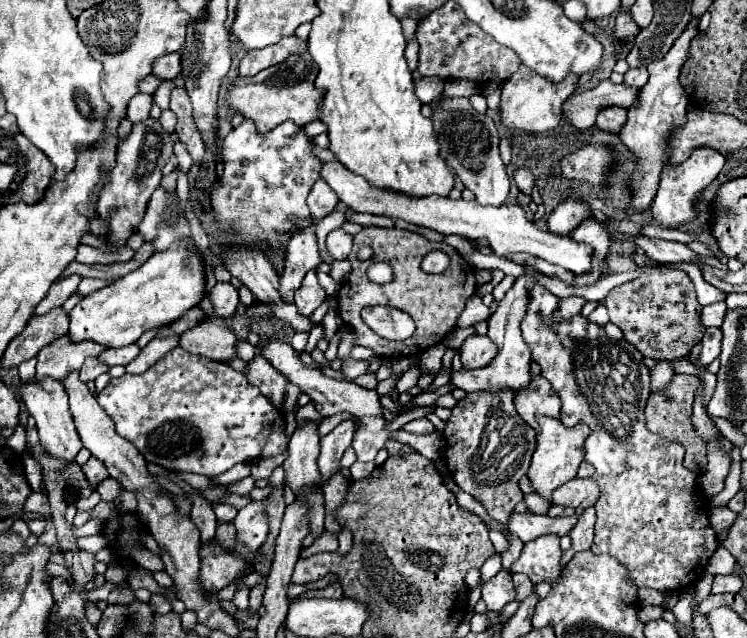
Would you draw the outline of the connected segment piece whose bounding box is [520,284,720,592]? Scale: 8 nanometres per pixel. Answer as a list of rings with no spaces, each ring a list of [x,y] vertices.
[[[536,284],[536,288],[532,288],[528,316],[524,316],[520,328],[532,350],[532,360],[540,364],[542,376],[552,384],[552,390],[562,400],[562,424],[568,426],[568,420],[574,420],[570,426],[586,424],[590,428],[590,436],[584,442],[584,454],[586,462],[596,468],[592,478],[600,486],[600,498],[594,506],[596,536],[592,552],[612,554],[620,564],[628,568],[630,576],[640,588],[658,588],[660,592],[686,588],[698,580],[698,574],[692,572],[704,572],[704,562],[708,562],[720,542],[714,528],[708,526],[708,496],[700,492],[696,476],[682,466],[684,446],[656,436],[646,428],[644,406],[650,396],[650,374],[648,366],[644,364],[644,356],[626,340],[610,340],[602,326],[586,322],[582,314],[576,316],[576,320],[568,320],[568,324],[546,328],[546,324],[540,324],[538,316],[552,316],[552,312],[556,312],[556,304],[560,304],[560,300]]]

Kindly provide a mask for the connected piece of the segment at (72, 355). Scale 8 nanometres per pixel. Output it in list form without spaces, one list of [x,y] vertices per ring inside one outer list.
[[[66,334],[38,352],[36,376],[40,378],[50,376],[50,378],[62,380],[70,370],[80,370],[82,362],[88,356],[98,356],[102,350],[104,346],[92,344],[92,340],[82,340],[80,344],[72,344],[72,340],[68,340],[68,334]]]

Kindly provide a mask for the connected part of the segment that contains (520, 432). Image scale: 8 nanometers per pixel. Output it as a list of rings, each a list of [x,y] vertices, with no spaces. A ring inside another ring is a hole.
[[[510,390],[492,394],[490,392],[466,394],[466,398],[460,400],[458,406],[452,410],[452,416],[444,430],[444,440],[448,446],[444,452],[444,460],[454,482],[464,492],[472,494],[486,508],[486,512],[504,528],[508,524],[508,516],[512,514],[514,506],[524,498],[522,490],[518,488],[518,480],[528,472],[532,452],[536,448],[536,432],[518,416],[512,400],[514,394]],[[490,420],[498,420],[498,432],[500,432],[500,442],[496,446],[496,460],[472,460],[474,454],[480,450],[482,434]]]

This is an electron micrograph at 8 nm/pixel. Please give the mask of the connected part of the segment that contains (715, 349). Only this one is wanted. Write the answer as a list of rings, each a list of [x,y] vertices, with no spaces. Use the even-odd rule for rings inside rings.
[[[706,328],[704,344],[702,344],[702,352],[698,356],[698,362],[704,368],[708,368],[708,364],[720,354],[720,346],[722,346],[722,332],[720,332],[720,328]]]

